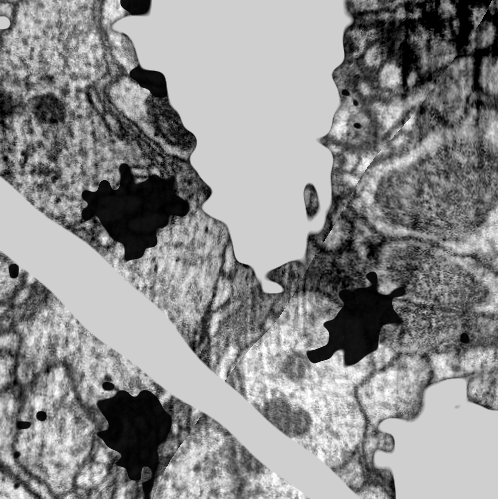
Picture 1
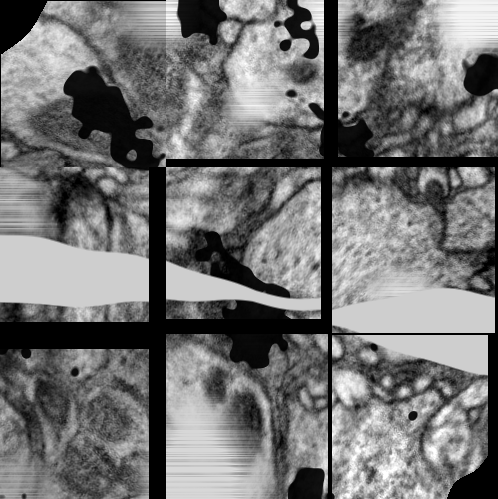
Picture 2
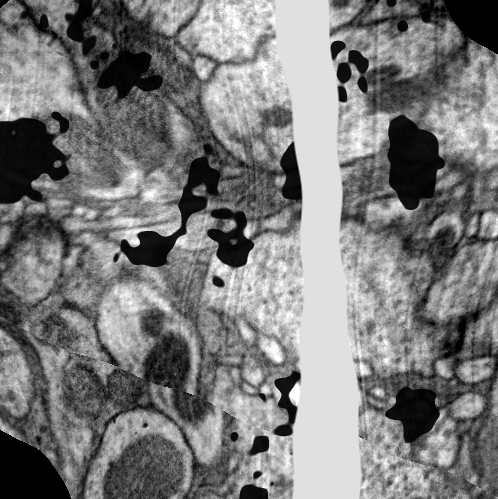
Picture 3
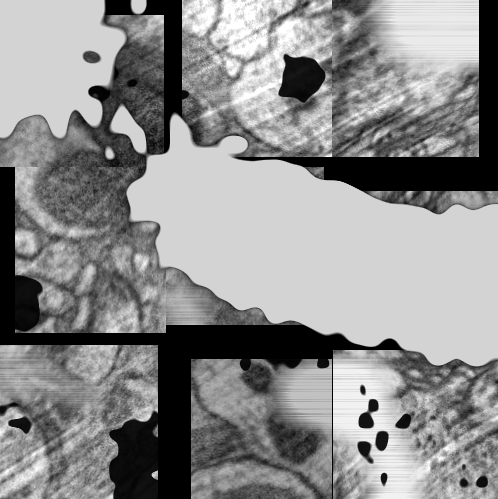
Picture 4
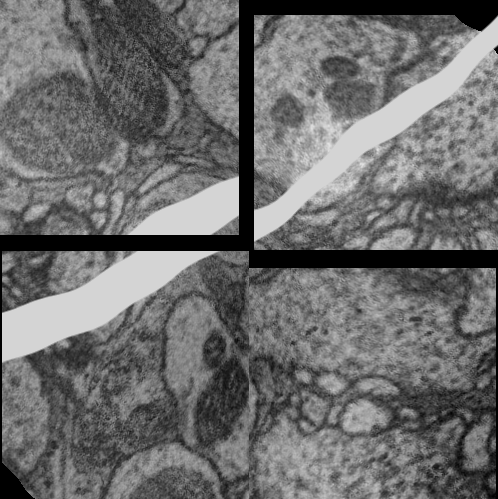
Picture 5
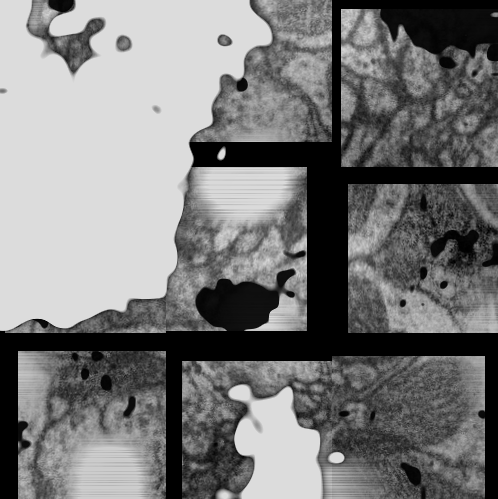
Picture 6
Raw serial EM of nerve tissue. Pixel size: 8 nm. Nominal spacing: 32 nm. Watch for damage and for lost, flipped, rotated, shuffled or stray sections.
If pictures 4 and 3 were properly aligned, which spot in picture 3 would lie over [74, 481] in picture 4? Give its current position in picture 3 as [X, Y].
[57, 401]

